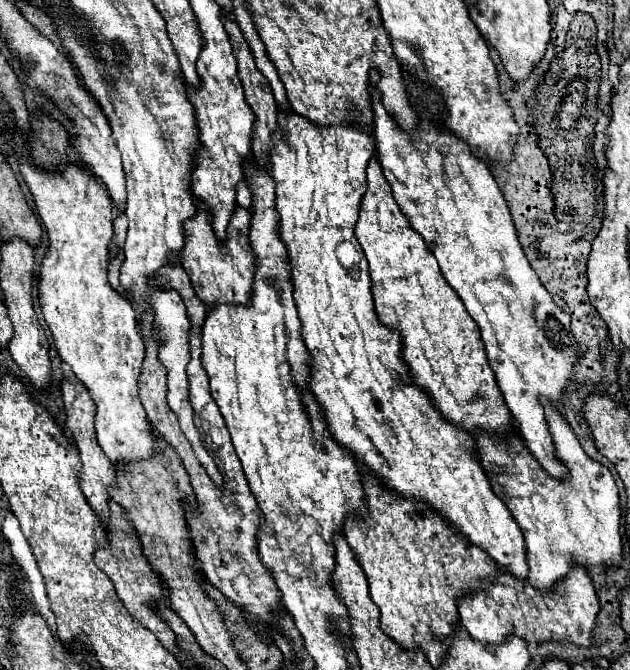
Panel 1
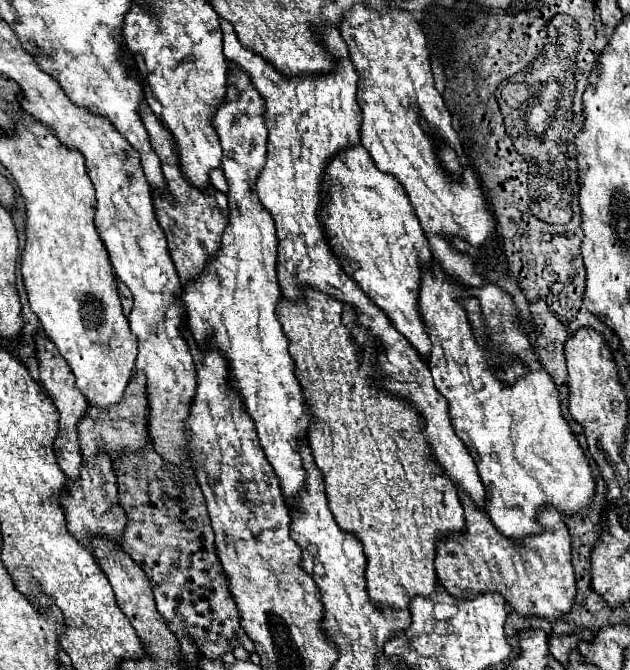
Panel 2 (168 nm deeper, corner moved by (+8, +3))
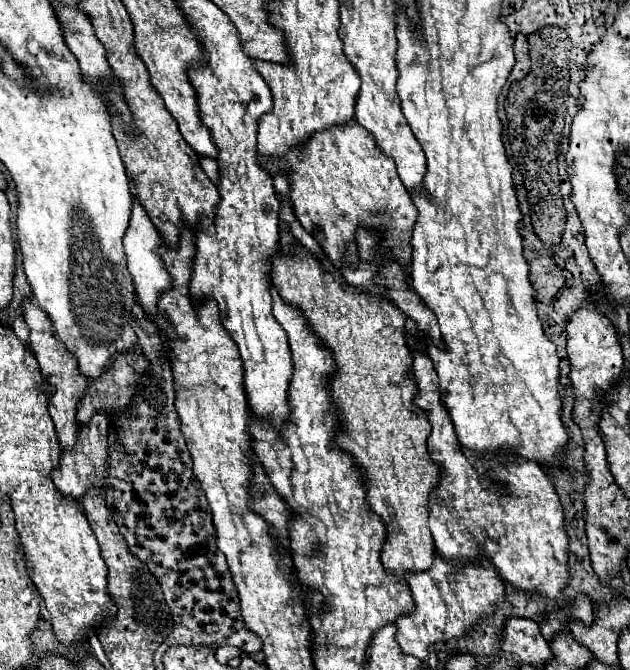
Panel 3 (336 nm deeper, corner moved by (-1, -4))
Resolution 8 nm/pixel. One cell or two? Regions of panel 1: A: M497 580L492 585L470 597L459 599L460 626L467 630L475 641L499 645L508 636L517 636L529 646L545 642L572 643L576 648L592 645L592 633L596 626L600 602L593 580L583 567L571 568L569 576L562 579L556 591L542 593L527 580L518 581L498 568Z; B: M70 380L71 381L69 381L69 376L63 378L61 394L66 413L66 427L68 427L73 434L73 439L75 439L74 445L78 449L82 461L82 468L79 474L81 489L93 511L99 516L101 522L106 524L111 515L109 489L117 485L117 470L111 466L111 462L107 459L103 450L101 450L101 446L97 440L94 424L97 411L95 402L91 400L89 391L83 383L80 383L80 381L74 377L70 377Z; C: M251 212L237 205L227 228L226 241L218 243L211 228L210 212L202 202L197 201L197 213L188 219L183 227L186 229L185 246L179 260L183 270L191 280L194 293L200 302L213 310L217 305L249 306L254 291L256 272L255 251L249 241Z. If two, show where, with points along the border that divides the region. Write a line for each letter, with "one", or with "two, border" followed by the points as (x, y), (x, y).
A: one
B: one
C: one

